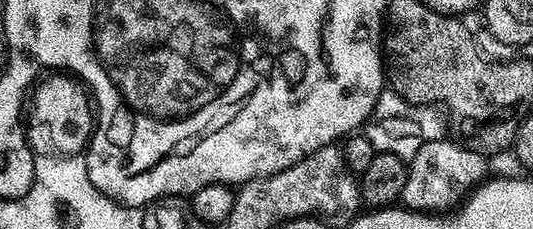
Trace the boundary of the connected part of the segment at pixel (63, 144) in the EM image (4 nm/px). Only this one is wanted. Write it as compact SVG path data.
M39 63L31 73L30 84L19 100L18 118L23 124L23 132L28 137L28 147L32 149L33 159L50 158L56 162L69 163L70 160L84 160L86 172L92 171L94 158L92 151L97 132L103 122L103 113L99 107L100 94L96 95L95 85L90 76L78 74L76 68L59 68L59 66Z

